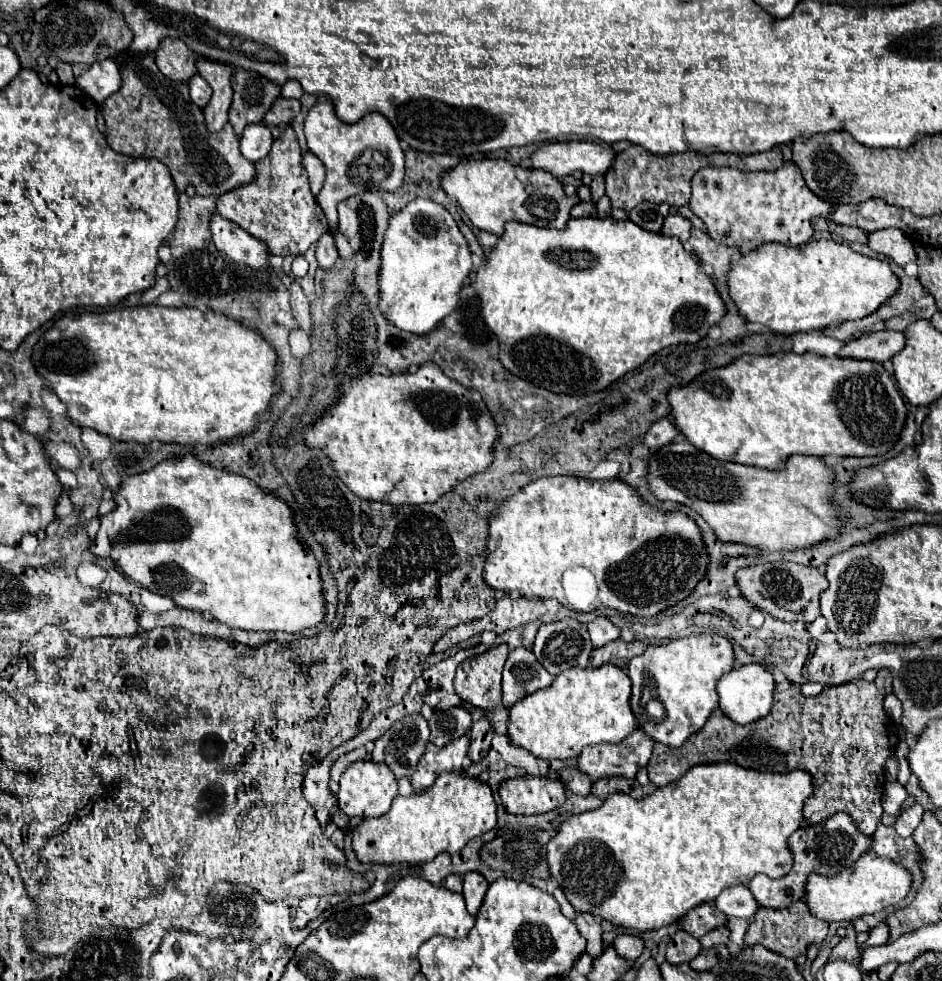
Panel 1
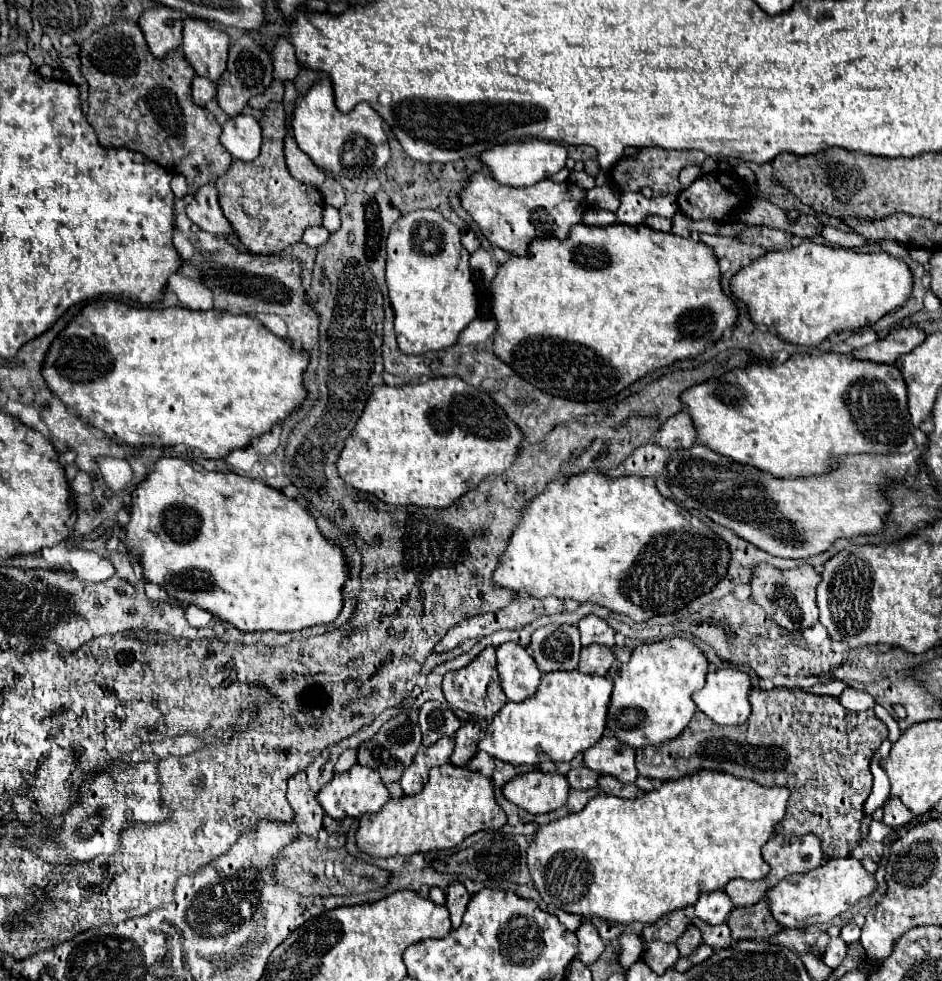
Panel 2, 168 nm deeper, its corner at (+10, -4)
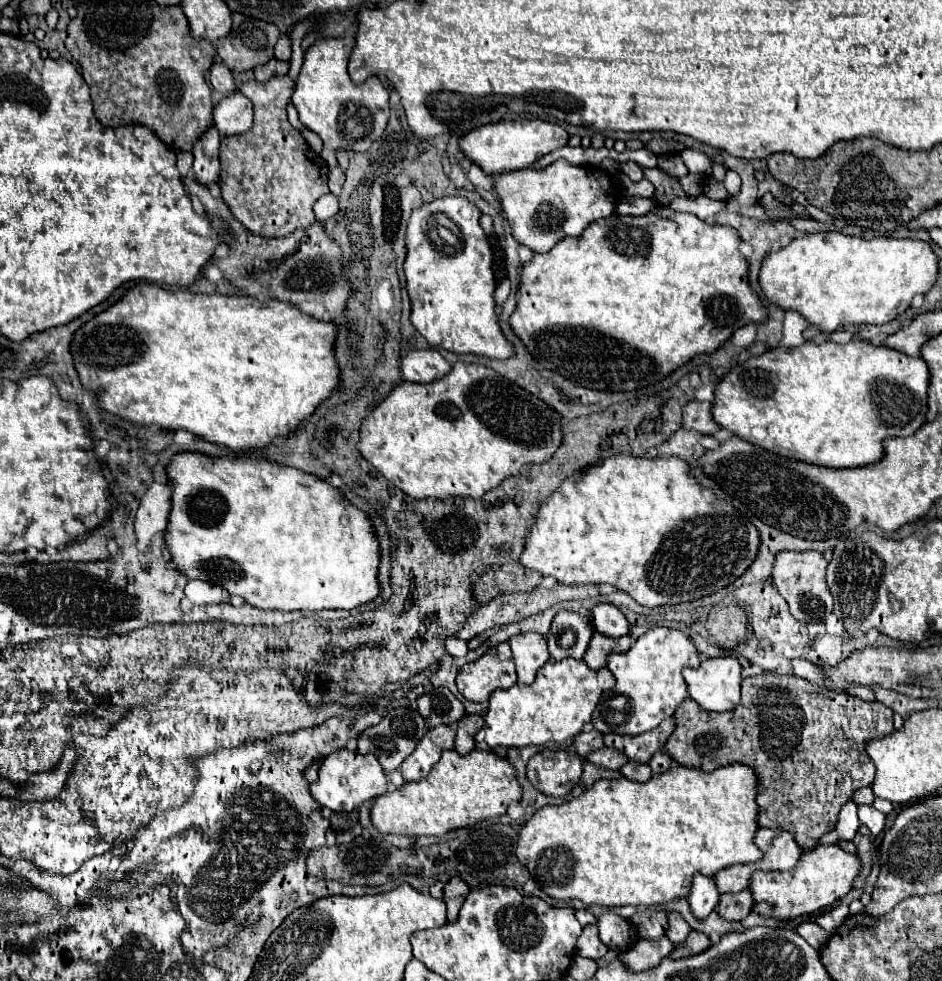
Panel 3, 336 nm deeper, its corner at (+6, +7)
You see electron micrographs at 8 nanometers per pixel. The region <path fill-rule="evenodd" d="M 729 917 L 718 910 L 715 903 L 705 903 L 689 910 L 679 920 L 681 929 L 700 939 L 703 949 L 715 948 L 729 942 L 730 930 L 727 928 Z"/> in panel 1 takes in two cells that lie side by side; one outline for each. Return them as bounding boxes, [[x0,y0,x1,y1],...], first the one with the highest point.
[[679,903,729,938],[700,925,730,949]]

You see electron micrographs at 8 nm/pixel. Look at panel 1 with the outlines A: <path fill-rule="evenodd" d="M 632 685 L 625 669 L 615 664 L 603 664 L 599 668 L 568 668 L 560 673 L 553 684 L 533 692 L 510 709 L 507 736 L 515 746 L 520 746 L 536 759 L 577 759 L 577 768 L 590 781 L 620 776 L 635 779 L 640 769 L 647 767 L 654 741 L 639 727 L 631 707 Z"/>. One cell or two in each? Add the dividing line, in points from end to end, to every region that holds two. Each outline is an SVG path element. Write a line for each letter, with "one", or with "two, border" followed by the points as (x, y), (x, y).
A: two, border (639, 728), (618, 743), (587, 745), (577, 758)

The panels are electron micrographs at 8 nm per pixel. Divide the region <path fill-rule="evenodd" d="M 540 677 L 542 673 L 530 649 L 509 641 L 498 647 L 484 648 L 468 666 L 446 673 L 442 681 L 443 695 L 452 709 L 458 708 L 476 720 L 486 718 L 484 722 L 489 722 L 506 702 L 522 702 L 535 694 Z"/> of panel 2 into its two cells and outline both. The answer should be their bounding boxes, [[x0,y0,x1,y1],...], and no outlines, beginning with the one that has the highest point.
[[496,642,542,702],[442,646,509,722]]

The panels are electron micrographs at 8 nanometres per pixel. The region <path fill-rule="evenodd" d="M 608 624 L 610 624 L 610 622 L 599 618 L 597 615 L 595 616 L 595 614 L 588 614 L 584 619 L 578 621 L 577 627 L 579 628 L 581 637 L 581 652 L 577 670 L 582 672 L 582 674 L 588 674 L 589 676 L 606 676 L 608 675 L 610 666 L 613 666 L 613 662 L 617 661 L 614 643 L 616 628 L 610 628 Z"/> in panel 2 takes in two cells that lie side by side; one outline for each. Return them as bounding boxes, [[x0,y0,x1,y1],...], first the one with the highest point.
[[577,614,616,649],[577,644,617,676]]

